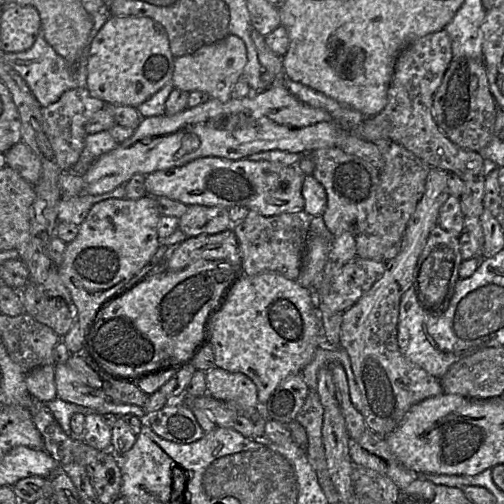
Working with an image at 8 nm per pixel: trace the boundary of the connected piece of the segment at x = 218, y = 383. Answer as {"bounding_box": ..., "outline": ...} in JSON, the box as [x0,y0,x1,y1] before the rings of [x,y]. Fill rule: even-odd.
{"bounding_box":[205,367,257,409],"outline":[[[214,367],[205,372],[207,394],[216,400],[234,402],[243,409],[257,407],[257,387],[246,375]]]}

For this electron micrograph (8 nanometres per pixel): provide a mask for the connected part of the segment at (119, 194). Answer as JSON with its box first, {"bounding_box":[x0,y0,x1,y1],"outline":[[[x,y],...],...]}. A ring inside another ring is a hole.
{"bounding_box":[57,185,125,225],"outline":[[[121,185],[111,192],[100,195],[83,193],[79,196],[62,198],[57,204],[57,218],[59,222],[80,225],[87,217],[91,207],[100,201],[110,198],[125,198],[125,186]]]}

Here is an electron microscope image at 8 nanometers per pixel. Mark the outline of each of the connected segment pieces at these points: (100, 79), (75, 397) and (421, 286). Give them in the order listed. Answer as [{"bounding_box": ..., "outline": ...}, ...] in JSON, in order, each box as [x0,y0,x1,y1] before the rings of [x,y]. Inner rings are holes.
[{"bounding_box":[87,16,174,108],"outline":[[[110,16],[87,48],[87,89],[105,103],[136,108],[171,82],[174,60],[161,24],[142,16]]]},{"bounding_box":[55,363,108,408],"outline":[[[66,363],[55,364],[57,398],[76,405],[97,408],[108,397],[103,391],[86,384],[86,378],[75,372]]]},{"bounding_box":[414,224,462,310],"outline":[[[438,224],[430,232],[414,270],[414,285],[420,303],[428,310],[445,310],[454,294],[462,263],[459,237],[444,230]]]}]

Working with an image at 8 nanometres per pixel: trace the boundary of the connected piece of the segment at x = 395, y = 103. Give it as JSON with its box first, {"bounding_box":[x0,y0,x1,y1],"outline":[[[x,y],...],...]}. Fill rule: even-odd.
{"bounding_box":[380,29,484,257],"outline":[[[445,29],[428,34],[417,39],[407,46],[397,57],[393,79],[387,94],[387,104],[380,112],[390,125],[390,140],[401,145],[414,153],[418,158],[430,167],[438,168],[446,172],[456,173],[464,182],[464,191],[460,196],[461,210],[464,217],[464,231],[468,232],[477,242],[477,253],[480,257],[480,250],[484,243],[484,236],[480,222],[480,216],[484,210],[484,159],[475,151],[464,149],[453,143],[438,127],[433,117],[433,96],[441,84],[443,76],[451,62],[452,44]]]}

